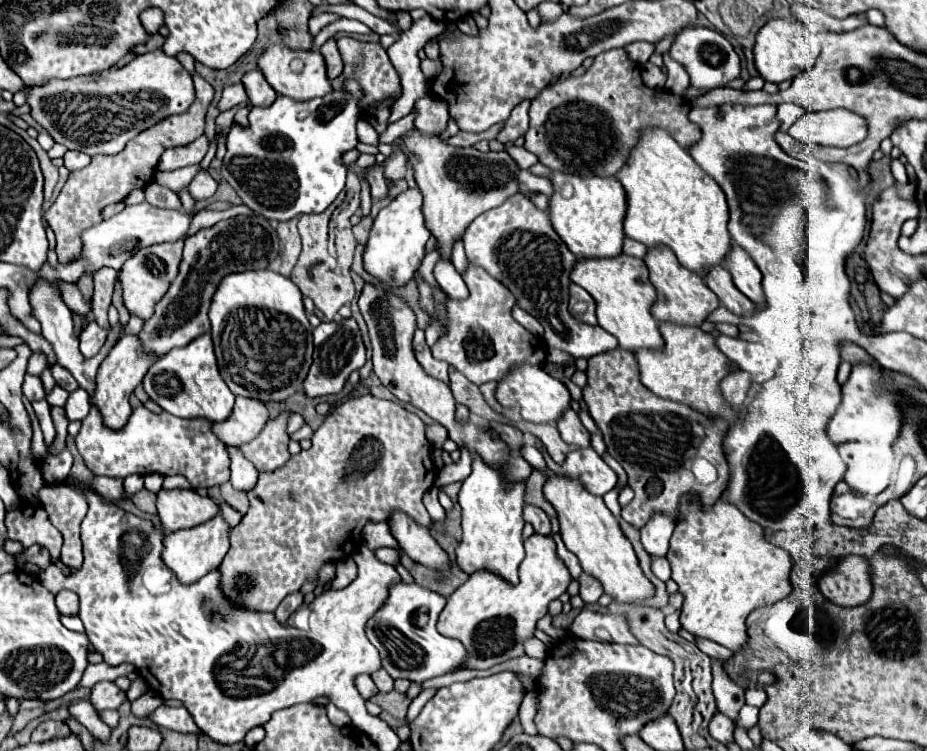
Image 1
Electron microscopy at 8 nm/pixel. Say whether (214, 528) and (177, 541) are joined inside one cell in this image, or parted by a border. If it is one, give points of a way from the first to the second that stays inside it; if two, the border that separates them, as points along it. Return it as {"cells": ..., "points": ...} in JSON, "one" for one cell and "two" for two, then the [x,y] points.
{"cells":"one","points":[[212,551],[179,546]]}

